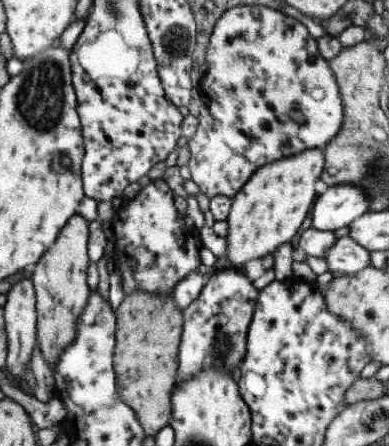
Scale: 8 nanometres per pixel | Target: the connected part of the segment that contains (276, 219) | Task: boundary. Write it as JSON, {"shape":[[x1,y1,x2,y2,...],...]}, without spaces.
{"shape":[[317,147,311,150,301,151,298,155,291,155,273,163,259,167,250,179,241,187,237,195,232,198,232,206,226,223,229,227,226,256,231,260,237,270,243,271,243,266,249,260,262,258,266,254,273,254,278,246,291,242,297,234,301,223,307,218,309,208,315,207,316,198,315,182,320,179,324,169,324,151]]}

